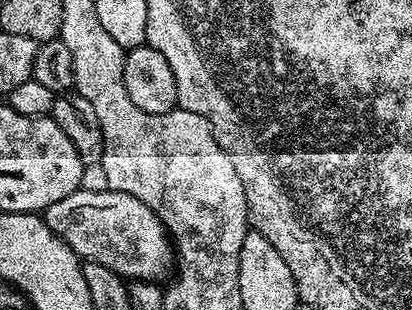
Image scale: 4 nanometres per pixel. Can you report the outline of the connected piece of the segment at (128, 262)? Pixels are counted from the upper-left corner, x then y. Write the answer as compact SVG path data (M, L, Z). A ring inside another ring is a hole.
M80 189L77 193L59 200L59 204L51 204L51 208L43 211L43 217L45 223L53 227L78 258L85 262L103 264L103 268L111 268L126 280L160 283L161 278L168 279L174 269L175 246L169 231L159 220L159 216L151 212L151 208L147 208L141 200L135 200L135 196L127 196L127 192L115 192L111 189L103 192L87 192Z

